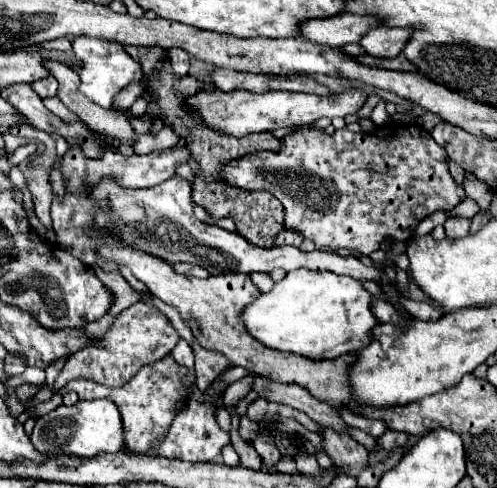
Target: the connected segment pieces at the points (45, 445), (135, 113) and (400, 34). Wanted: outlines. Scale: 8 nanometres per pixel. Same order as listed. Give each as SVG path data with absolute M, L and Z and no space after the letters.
M92 399L78 401L72 407L60 405L48 415L36 419L32 431L32 443L42 453L52 455L78 455L78 457L96 457L98 453L118 453L124 445L124 429L120 421L120 411L110 399Z
M148 89L144 91L144 97L138 97L134 103L132 103L132 107L128 109L128 113L132 115L132 117L140 117L140 115L144 115L146 111L148 111Z
M378 27L368 31L360 45L368 55L374 57L396 57L404 45L408 43L408 37L412 35L412 29L392 29L392 27Z

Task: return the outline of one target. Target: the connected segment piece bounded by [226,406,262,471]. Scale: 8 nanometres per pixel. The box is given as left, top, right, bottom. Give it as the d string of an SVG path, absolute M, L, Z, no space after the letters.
M234 406L226 407L226 409L231 416L230 439L232 439L232 445L234 445L236 453L238 453L238 457L240 457L240 465L246 467L246 469L252 469L252 471L260 471L262 469L260 455L256 453L256 449L250 443L246 443L239 435L240 416Z

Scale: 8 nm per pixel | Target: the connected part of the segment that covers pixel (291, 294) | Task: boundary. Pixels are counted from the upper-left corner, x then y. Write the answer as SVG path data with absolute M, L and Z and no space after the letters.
M298 269L290 271L272 291L262 293L250 303L242 321L250 335L270 349L298 353L310 359L336 359L344 353L356 353L372 341L372 329L380 323L372 313L372 295L352 277L328 271Z

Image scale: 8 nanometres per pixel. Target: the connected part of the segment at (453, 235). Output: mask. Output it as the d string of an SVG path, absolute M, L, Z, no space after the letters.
M450 217L450 219L444 223L444 231L446 231L446 237L448 237L450 241L468 235L468 227L470 227L470 219Z

